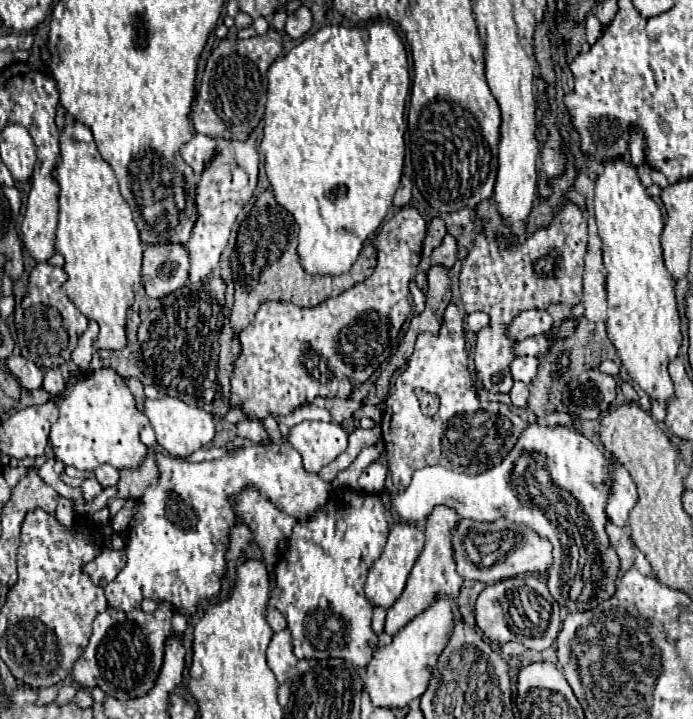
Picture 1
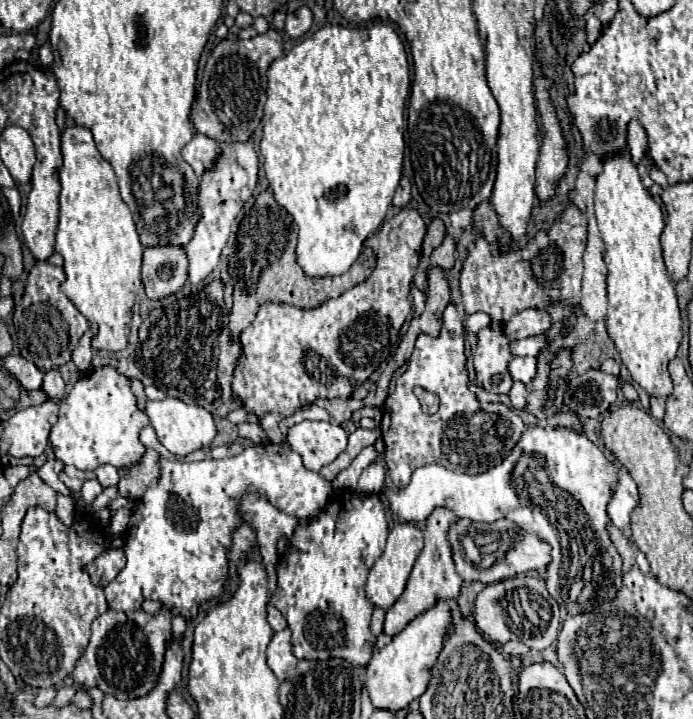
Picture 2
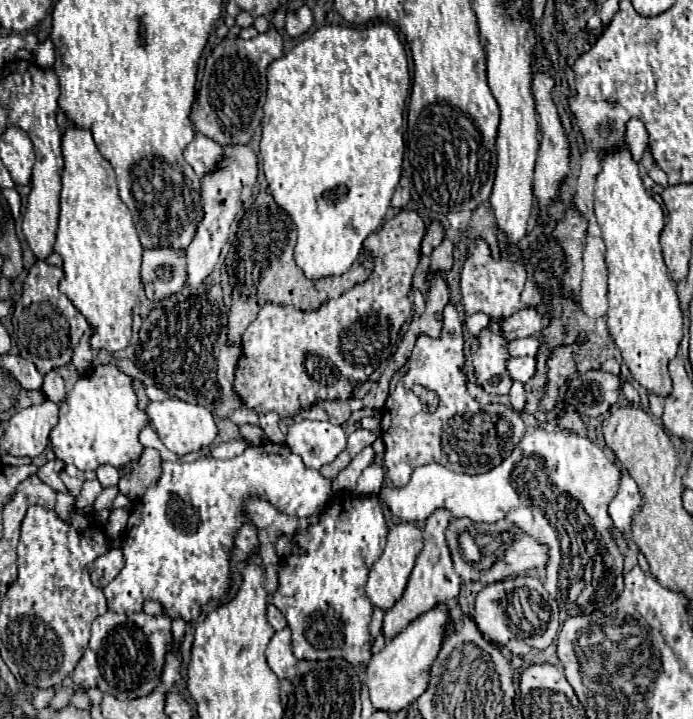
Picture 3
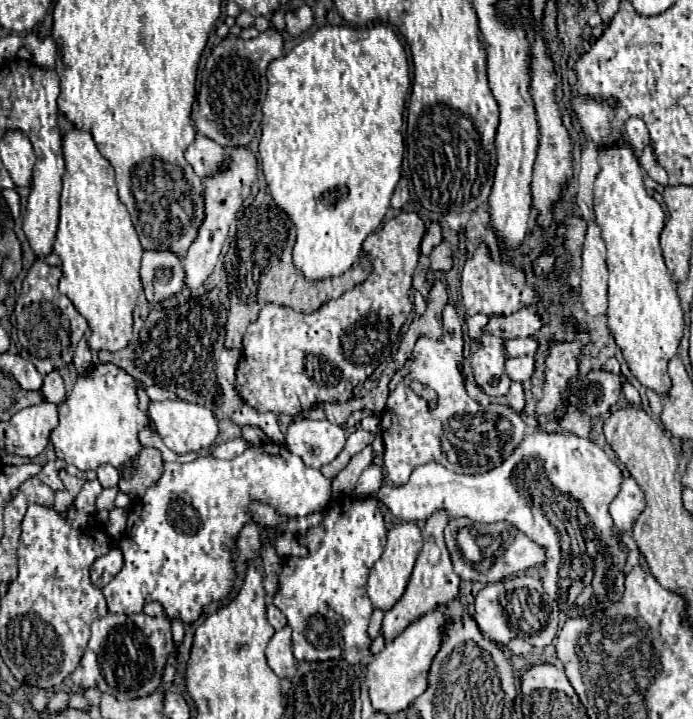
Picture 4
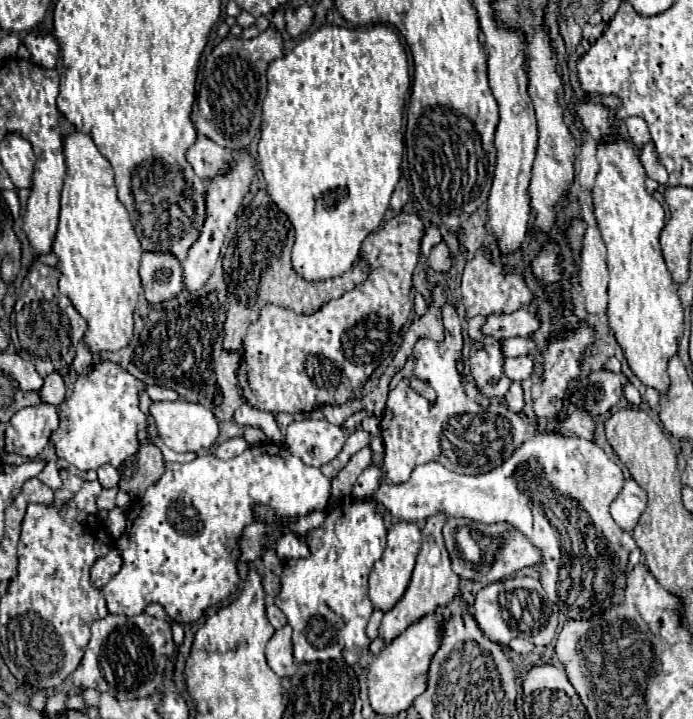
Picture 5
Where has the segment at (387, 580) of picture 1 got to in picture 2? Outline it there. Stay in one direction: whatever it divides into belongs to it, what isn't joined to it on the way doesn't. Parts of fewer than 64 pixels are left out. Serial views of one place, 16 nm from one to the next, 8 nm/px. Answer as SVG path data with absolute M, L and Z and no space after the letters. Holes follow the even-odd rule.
M400 522L396 524L390 534L388 534L388 544L382 552L382 556L376 560L376 564L370 568L370 574L368 574L368 582L366 582L366 596L370 598L370 602L378 608L384 608L388 610L390 606L394 606L394 602L400 598L400 594L404 592L406 588L406 582L408 582L408 576L412 572L412 566L420 554L424 546L424 536L422 532L418 530L416 524L410 524L410 522Z

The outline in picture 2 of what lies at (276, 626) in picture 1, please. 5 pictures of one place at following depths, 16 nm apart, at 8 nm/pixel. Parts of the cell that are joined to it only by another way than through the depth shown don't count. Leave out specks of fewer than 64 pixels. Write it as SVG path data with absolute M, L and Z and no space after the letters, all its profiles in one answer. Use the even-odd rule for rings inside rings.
M268 606L268 624L276 630L276 632L280 632L280 630L284 630L288 624L286 624L286 618L282 616L282 612L280 610L276 610L274 606Z

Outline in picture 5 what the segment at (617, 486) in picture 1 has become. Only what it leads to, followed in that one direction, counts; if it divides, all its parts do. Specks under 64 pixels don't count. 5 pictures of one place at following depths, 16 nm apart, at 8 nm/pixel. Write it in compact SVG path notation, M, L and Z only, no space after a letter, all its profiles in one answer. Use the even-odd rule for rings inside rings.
M628 478L624 482L624 488L622 488L620 496L610 506L610 514L620 528L630 532L638 524L638 518L644 512L644 508L646 508L644 488L640 488L632 478Z

